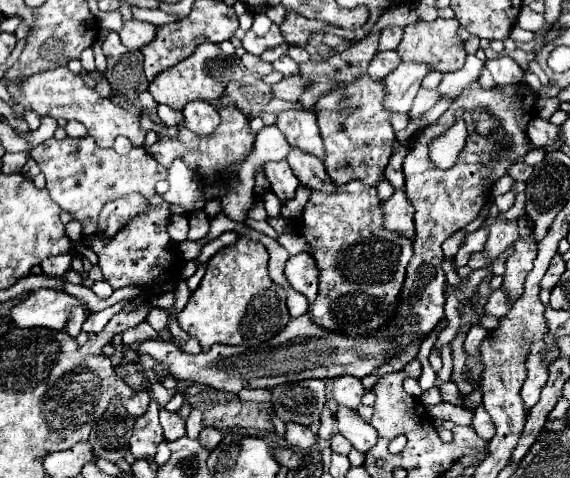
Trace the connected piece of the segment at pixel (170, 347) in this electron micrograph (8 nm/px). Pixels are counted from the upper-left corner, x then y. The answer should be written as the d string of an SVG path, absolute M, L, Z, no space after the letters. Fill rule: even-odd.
M526 84L514 86L496 86L492 90L480 90L480 104L488 108L488 112L496 112L496 120L506 132L506 142L512 146L514 156L498 150L490 138L472 130L472 122L468 120L468 140L462 148L456 164L448 170L440 170L428 156L428 142L414 142L404 158L404 176L406 176L406 196L416 208L414 222L416 222L416 238L414 238L414 256L406 268L404 288L400 292L400 300L396 304L396 312L392 320L372 332L368 338L350 338L338 332L326 332L312 322L312 316L302 314L300 318L292 318L288 326L276 334L268 344L262 348L248 350L236 346L214 344L208 352L200 352L198 356L190 356L178 350L172 342L160 340L146 340L138 352L150 354L154 360L160 360L170 366L170 374L178 380L192 380L198 384L206 384L224 392L238 394L242 388L274 388L284 382L296 382L306 378L338 378L344 374L364 378L376 372L382 364L390 362L396 352L404 352L416 340L428 338L428 334L440 324L444 318L444 288L446 278L442 270L444 254L442 242L452 236L454 232L462 230L470 224L482 206L488 202L488 194L492 184L502 178L508 168L526 156L526 124L534 116L537 95ZM498 154L498 156L496 156Z

